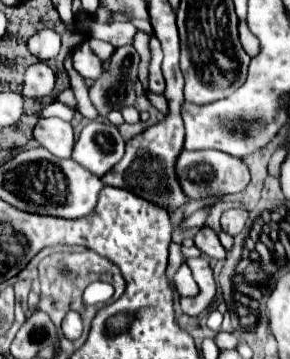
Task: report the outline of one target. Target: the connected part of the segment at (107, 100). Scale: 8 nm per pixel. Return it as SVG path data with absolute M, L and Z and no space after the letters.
M133 45L117 47L111 59L111 67L89 89L91 103L101 117L107 117L111 109L121 111L135 101L133 81L137 79L139 55Z

